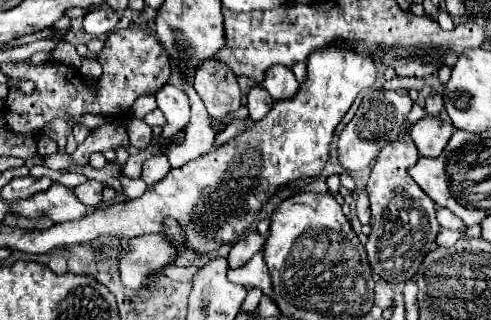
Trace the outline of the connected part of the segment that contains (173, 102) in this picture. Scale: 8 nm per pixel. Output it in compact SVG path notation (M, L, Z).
M166 82L160 90L156 90L156 102L166 118L166 126L162 130L164 138L172 138L176 132L184 128L184 124L190 120L190 102L186 92L174 84Z

